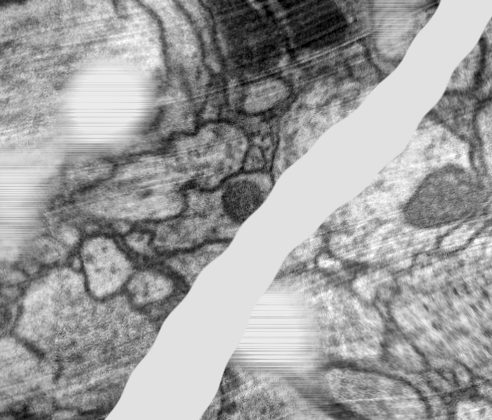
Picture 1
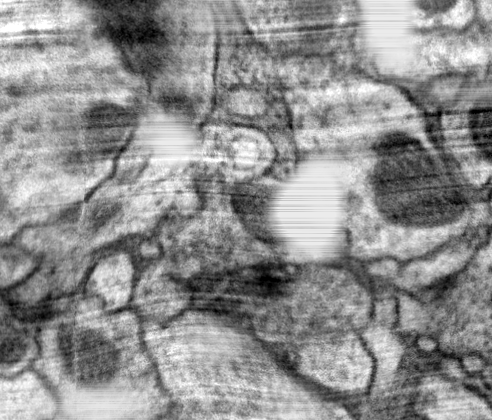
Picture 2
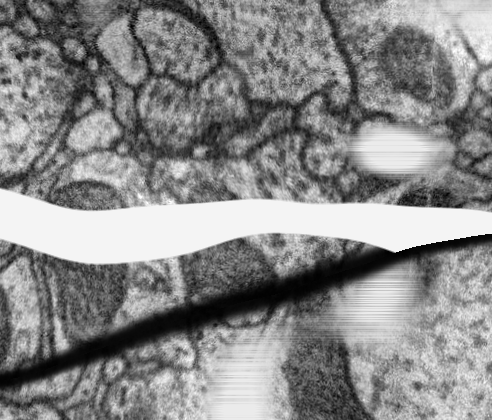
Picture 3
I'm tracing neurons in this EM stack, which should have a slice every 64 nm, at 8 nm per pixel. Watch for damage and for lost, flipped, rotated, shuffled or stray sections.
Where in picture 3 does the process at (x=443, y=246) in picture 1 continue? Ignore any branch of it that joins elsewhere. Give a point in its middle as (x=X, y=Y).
(x=101, y=127)

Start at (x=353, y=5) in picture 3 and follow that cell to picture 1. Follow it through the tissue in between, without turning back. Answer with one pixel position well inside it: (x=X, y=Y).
(x=107, y=355)

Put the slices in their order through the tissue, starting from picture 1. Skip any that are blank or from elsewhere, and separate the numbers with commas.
1, 2, 3

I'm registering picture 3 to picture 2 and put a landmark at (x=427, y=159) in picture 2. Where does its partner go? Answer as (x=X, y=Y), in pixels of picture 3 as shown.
(x=58, y=302)

